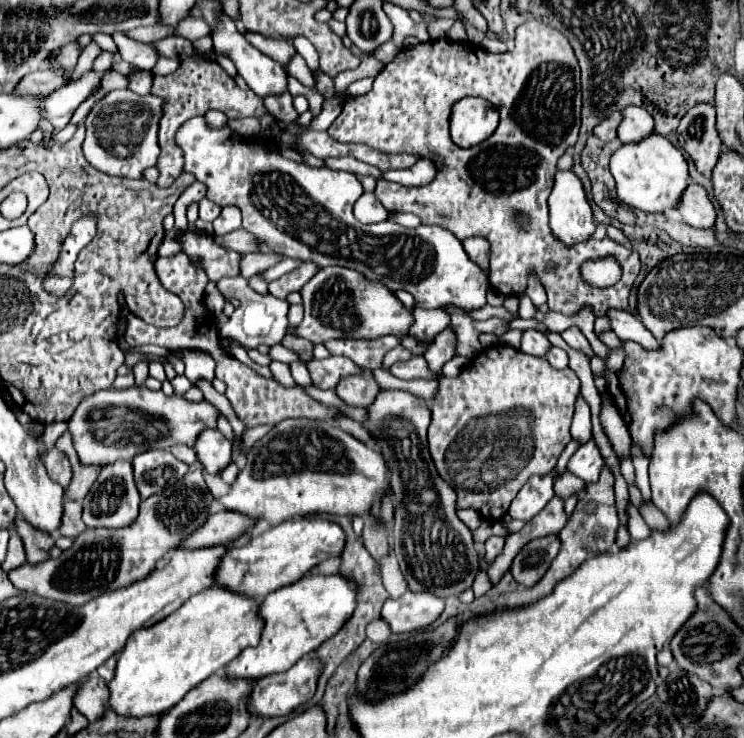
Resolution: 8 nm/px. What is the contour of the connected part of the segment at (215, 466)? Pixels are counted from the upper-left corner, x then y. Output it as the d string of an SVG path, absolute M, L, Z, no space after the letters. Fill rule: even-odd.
M205 428L197 436L195 452L197 460L211 474L217 474L231 462L231 442L217 428Z

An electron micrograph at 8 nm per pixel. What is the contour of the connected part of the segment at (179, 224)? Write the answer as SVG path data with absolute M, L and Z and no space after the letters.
M193 182L193 184L191 184L191 186L181 194L181 198L177 200L175 210L173 210L173 214L175 214L175 226L173 226L171 232L165 234L165 238L177 238L179 234L183 234L183 230L187 230L185 210L187 210L189 204L203 200L205 194L207 194L207 186L205 186L203 182Z

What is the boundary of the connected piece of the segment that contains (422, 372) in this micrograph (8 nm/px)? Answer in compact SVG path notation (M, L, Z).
M413 356L407 362L397 362L389 368L389 372L395 378L403 378L403 380L413 380L413 378L423 378L423 380L437 380L439 376L429 374L429 368L425 366L425 358L423 356Z

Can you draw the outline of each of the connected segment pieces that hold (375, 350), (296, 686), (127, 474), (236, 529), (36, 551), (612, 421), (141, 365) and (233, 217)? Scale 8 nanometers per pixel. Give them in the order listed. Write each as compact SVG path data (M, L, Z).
M393 334L377 338L377 340L329 340L329 342L325 342L325 346L331 354L347 356L357 366L371 368L371 370L381 368L383 356L399 344L401 344L401 340Z
M303 656L289 670L279 672L279 674L269 674L269 676L257 680L257 684L253 688L253 694L251 694L251 702L249 702L251 714L263 716L263 718L289 714L293 708L297 708L299 704L305 704L307 700L313 698L321 672L323 672L321 660L317 660L313 656Z
M119 460L107 464L99 470L97 480L93 482L89 494L83 500L83 522L87 528L121 528L129 526L139 514L139 490L133 480L133 466L129 460Z
M217 512L205 520L201 528L197 528L189 538L181 540L177 548L205 548L215 544L233 542L237 536L251 530L255 522L251 518L241 518L241 514Z
M15 518L13 522L15 532L21 536L23 544L25 544L25 554L27 554L27 562L35 564L35 562L43 562L47 560L47 550L55 544L55 538L51 534L45 534L43 530L33 528L29 522L25 522L23 518Z
M601 393L602 409L600 413L600 421L605 434L615 450L615 454L620 461L629 458L631 460L631 452L629 452L629 431L622 416L619 414L616 406L611 405L608 400L608 393Z
M141 360L133 366L133 374L135 374L135 384L143 384L145 378L149 376L149 360Z
M226 206L221 209L220 215L213 221L214 233L225 235L242 226L242 215L235 206Z

